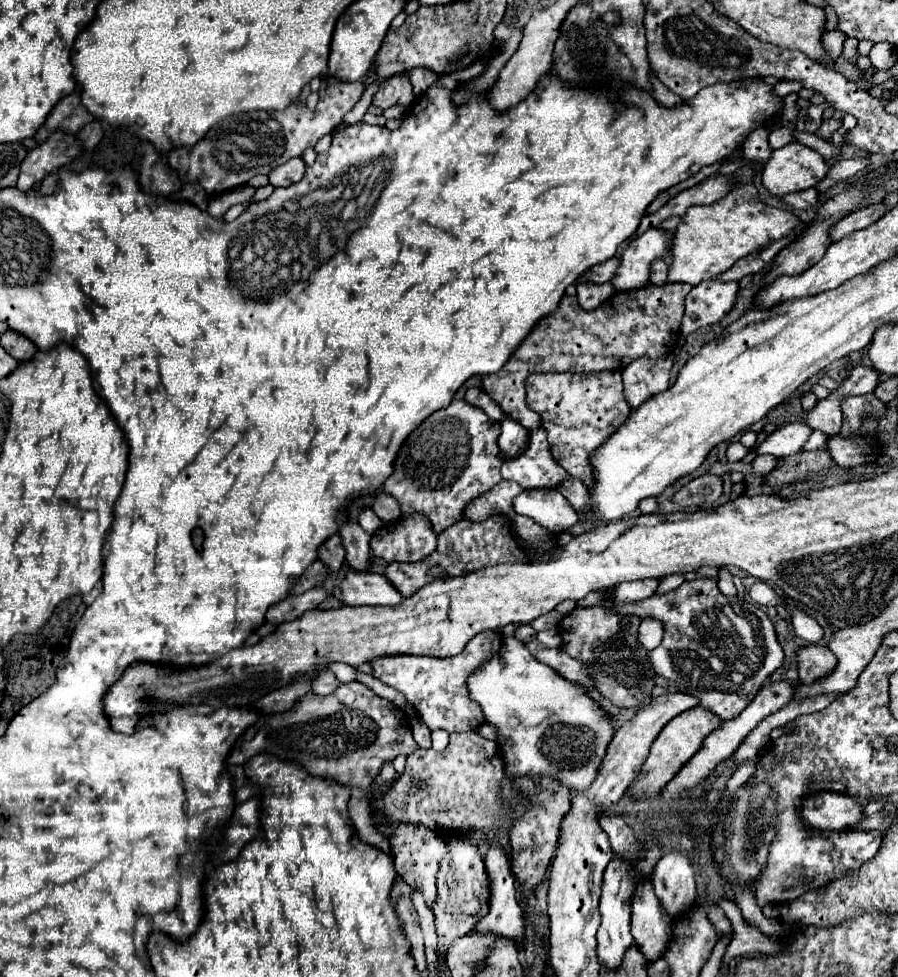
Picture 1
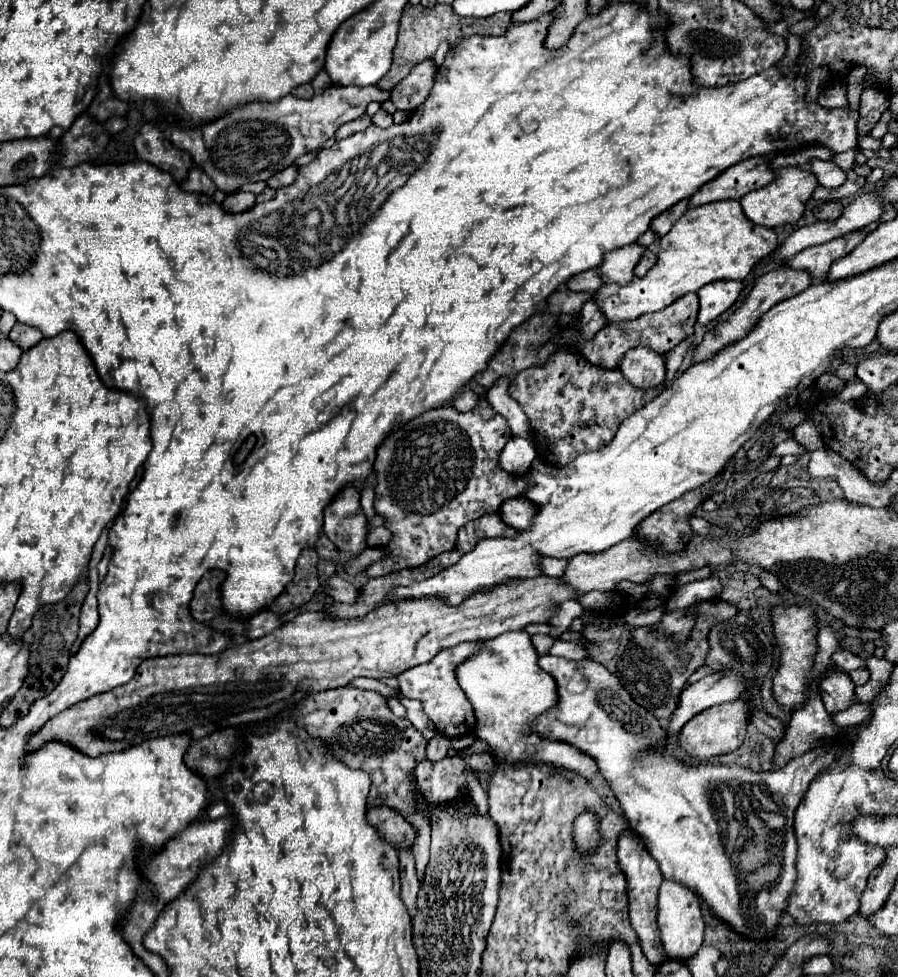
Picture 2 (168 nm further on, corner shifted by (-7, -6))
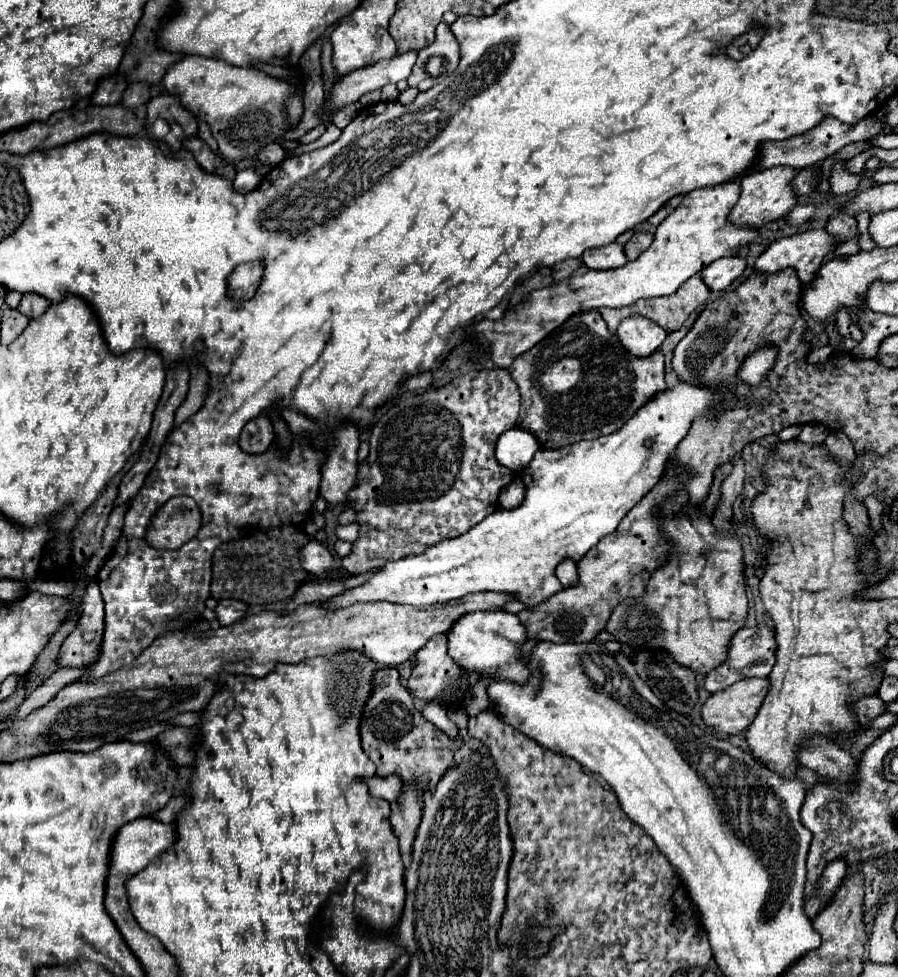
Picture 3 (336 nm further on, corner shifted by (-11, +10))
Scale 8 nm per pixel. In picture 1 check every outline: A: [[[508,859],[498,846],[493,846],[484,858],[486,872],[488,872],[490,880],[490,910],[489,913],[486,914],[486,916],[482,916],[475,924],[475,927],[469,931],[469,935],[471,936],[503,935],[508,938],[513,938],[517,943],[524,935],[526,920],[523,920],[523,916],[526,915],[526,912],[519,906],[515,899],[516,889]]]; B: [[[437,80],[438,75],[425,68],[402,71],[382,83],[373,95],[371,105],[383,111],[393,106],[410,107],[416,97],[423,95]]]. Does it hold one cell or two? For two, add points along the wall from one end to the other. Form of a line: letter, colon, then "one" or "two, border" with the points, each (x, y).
A: one
B: two, border (399, 74), (403, 75), (411, 83), (412, 90), (416, 96)

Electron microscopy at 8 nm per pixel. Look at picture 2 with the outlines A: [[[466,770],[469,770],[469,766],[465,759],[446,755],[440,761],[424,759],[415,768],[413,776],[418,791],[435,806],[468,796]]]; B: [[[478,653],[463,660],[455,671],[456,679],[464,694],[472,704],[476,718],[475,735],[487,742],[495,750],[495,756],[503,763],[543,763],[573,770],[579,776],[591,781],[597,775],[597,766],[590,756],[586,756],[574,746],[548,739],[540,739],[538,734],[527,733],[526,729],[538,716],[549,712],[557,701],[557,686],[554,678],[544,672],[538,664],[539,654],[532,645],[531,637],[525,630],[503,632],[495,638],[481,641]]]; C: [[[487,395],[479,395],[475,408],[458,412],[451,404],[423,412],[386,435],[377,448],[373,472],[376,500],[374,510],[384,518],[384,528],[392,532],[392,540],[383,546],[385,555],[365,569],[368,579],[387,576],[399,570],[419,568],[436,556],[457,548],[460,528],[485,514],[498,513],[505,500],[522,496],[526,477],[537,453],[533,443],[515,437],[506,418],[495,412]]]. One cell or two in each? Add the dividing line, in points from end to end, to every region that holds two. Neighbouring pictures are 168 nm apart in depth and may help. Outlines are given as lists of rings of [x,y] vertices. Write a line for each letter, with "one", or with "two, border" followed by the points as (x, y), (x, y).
A: one
B: one
C: two, border (514, 437), (502, 448), (497, 463), (505, 471), (523, 479)

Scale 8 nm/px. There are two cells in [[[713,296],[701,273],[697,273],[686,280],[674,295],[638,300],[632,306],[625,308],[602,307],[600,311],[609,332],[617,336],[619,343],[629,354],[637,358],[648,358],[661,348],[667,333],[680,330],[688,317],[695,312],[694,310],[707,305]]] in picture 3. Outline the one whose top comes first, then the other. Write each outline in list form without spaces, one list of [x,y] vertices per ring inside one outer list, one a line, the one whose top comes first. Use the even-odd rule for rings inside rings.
[[[697,273],[694,277],[686,280],[685,284],[682,284],[678,288],[674,295],[668,295],[664,297],[654,297],[647,298],[636,301],[632,306],[627,306],[625,308],[601,308],[602,319],[606,321],[607,328],[609,332],[616,335],[616,330],[620,326],[623,320],[627,320],[630,316],[643,316],[644,319],[652,320],[658,326],[664,328],[667,333],[674,332],[675,330],[680,330],[682,325],[688,320],[688,317],[692,315],[694,310],[699,307],[703,307],[712,300],[714,294],[706,286],[703,281],[701,273]]]
[[[630,316],[618,326],[616,336],[629,354],[637,358],[648,358],[661,348],[667,332],[643,316]]]

